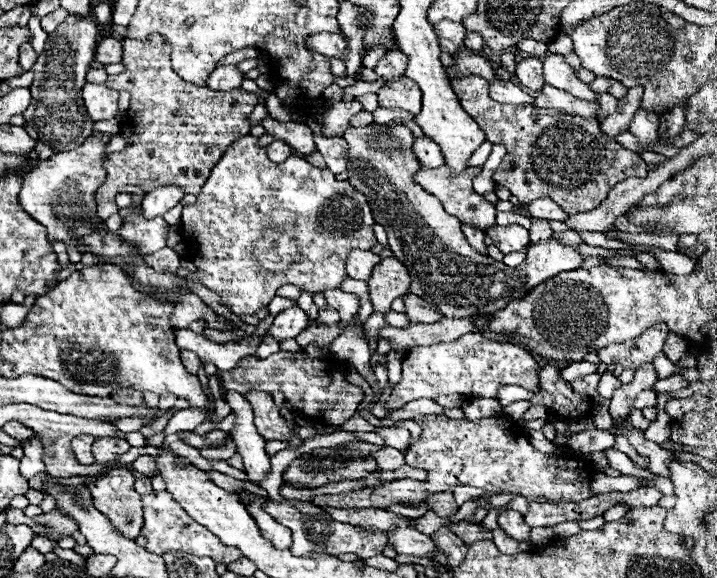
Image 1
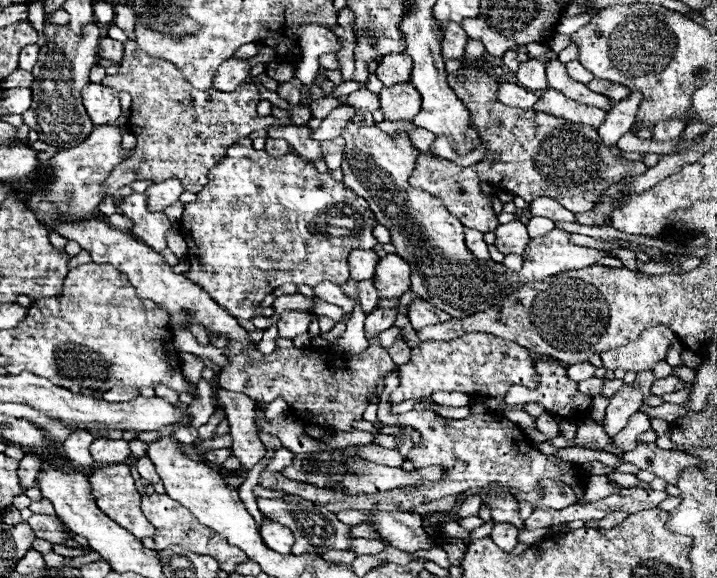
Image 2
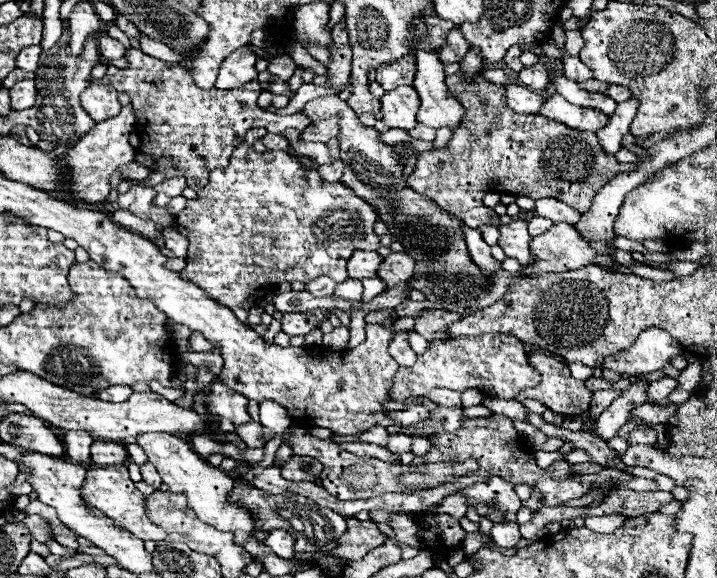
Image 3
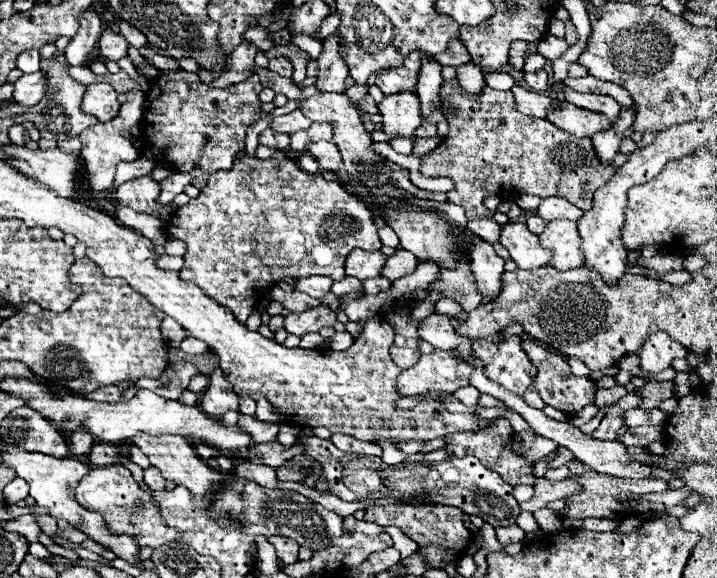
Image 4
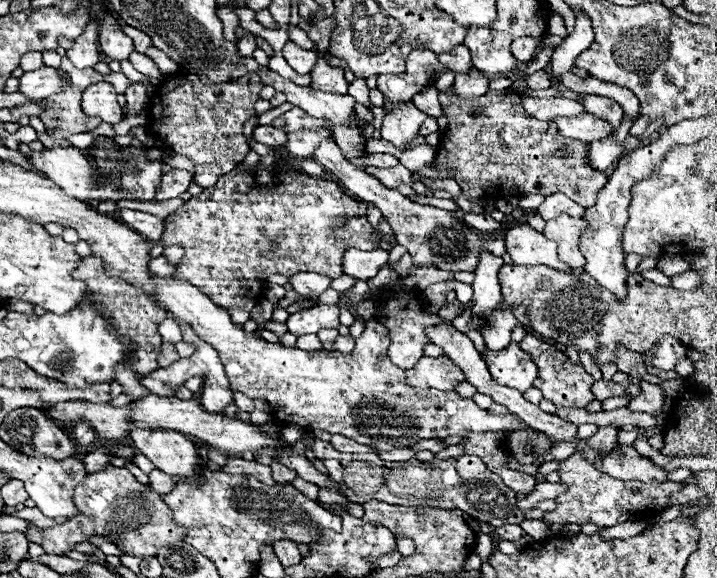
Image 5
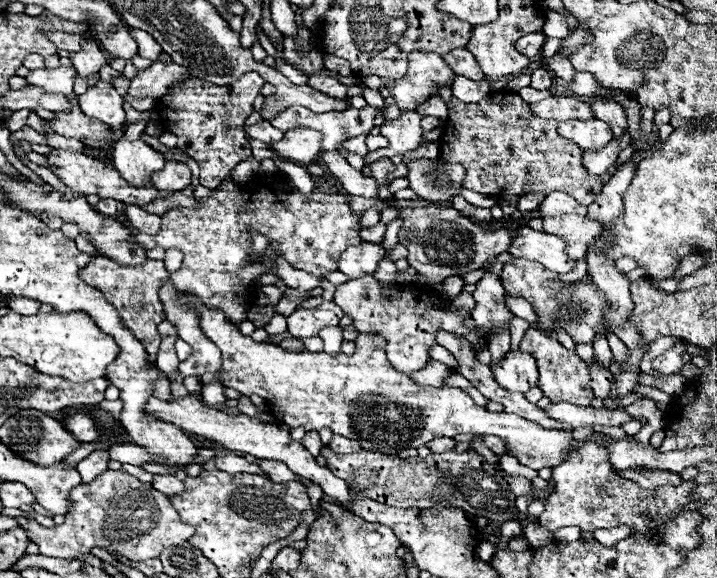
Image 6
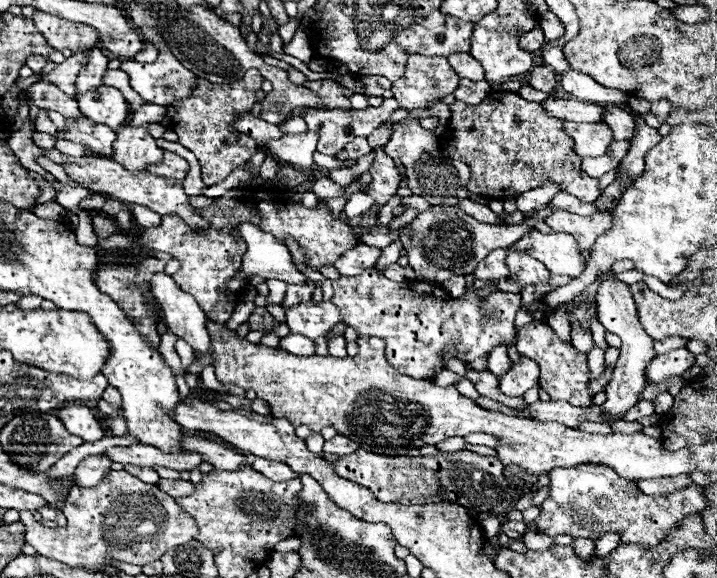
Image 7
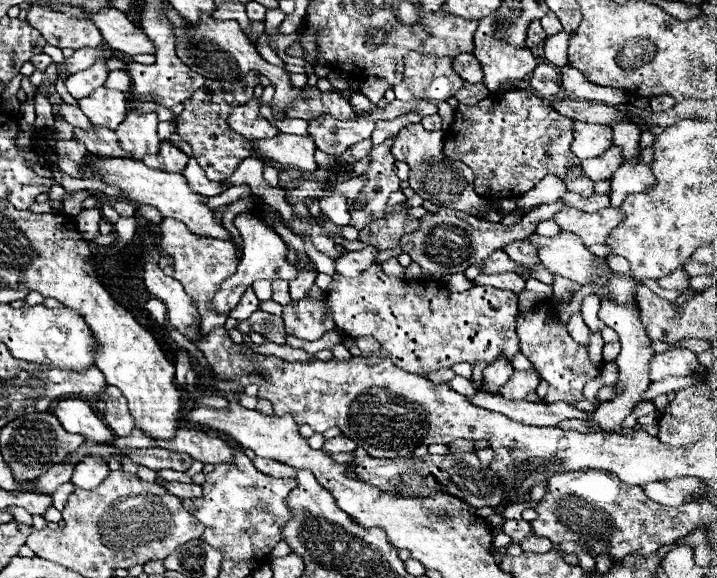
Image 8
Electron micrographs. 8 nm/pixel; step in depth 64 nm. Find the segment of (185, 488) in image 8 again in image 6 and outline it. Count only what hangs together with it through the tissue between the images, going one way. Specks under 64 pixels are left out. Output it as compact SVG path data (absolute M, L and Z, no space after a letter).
M156 474L154 480L152 480L152 486L154 486L158 492L166 494L166 496L170 496L170 494L180 494L180 492L184 490L184 482L178 480L176 476L160 476L160 474Z

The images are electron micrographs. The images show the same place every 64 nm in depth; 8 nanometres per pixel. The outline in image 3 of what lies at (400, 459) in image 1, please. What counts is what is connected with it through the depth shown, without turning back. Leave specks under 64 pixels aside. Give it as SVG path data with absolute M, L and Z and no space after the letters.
M344 442L340 444L344 450L356 454L356 456L362 456L362 458L376 458L376 460L386 460L390 464L398 464L400 462L400 456L398 454L392 454L390 450L378 446L378 444L366 444L366 442Z

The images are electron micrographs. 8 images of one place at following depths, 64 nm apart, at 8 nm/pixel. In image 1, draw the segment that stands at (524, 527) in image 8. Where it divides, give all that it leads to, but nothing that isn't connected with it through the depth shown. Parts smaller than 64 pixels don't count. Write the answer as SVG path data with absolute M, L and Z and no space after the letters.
M502 528L492 530L492 534L494 534L494 544L496 544L496 548L498 548L502 554L520 554L520 552L522 552L522 550L520 550L520 544L518 544L516 540L508 538Z

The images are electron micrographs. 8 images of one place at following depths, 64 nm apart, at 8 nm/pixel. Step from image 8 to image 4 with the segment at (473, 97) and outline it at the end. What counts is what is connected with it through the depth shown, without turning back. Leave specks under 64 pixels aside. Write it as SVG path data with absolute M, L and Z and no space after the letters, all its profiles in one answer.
M472 60L468 64L462 64L462 68L458 68L458 82L460 82L462 90L466 90L470 94L480 94L484 88L482 68L476 66Z

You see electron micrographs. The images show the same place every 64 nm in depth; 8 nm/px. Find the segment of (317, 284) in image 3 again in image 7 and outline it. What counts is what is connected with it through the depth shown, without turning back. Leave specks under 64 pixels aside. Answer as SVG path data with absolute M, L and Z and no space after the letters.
M240 224L240 234L246 240L248 248L242 260L240 278L234 278L234 282L228 284L228 292L234 298L246 284L242 276L278 278L284 280L286 284L296 284L296 286L308 282L308 278L292 264L288 248L284 244L278 244L276 238L272 238L272 234L262 232L258 226L252 224Z

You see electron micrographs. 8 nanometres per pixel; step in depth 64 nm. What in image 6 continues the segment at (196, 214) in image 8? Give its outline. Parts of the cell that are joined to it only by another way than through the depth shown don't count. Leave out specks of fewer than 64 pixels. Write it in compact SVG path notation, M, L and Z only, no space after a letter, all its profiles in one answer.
M54 150L48 154L48 164L52 168L52 172L58 176L58 180L68 186L72 192L82 192L84 196L88 194L96 194L100 200L106 198L114 198L114 200L122 200L126 204L148 204L156 198L162 198L162 192L156 190L154 186L150 188L134 188L128 186L128 182L124 182L124 178L120 178L120 172L114 170L112 164L104 164L96 158L90 158L82 152L68 152L68 150Z

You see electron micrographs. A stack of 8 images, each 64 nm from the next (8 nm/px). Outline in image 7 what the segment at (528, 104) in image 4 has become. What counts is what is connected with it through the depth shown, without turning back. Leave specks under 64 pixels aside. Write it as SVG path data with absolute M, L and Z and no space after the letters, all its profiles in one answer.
M548 98L542 102L542 108L548 116L570 120L570 122L602 122L602 108L590 102L578 100L562 100L562 98Z

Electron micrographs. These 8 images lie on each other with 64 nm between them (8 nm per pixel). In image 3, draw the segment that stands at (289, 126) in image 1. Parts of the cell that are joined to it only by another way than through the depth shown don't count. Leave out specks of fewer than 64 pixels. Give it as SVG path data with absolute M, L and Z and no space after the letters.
M288 128L284 132L284 136L288 138L290 148L294 152L298 152L298 156L306 156L310 160L316 160L316 164L330 164L332 162L330 150L328 150L326 144L322 144L322 142L306 142L306 140L302 140L302 132L292 130L292 128Z

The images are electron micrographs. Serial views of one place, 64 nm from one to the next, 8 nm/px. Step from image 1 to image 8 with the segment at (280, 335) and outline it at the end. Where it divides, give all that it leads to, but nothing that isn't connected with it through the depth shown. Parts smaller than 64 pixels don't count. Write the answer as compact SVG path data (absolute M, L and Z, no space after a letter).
M312 298L296 300L284 306L282 318L286 324L286 332L304 340L318 340L326 332L336 328L332 316L326 310L326 304Z

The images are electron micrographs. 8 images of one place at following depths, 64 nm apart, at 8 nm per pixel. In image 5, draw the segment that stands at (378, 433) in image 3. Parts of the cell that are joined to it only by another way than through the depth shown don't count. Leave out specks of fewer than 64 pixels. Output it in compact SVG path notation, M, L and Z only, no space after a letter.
M393 448L391 451L383 452L383 456L380 456L385 461L407 461L413 456L415 456L416 452L411 448Z

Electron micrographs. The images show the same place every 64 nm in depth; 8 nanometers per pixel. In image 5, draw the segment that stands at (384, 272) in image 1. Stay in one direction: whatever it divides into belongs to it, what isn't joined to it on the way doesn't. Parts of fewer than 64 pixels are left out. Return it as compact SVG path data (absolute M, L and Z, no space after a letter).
M404 254L400 260L396 260L396 262L392 262L392 264L388 264L390 266L390 270L396 274L396 276L408 276L410 274L410 268L412 268L412 256L410 254Z

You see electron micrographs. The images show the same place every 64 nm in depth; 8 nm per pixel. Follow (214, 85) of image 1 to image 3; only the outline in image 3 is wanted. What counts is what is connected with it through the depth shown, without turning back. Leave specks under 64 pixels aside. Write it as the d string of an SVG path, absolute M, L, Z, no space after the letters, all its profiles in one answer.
M242 46L234 54L230 54L220 66L216 88L218 90L234 90L236 86L242 86L244 82L250 82L252 78L256 78L258 76L258 72L254 70L256 58L258 56L252 54L248 50L248 46Z

